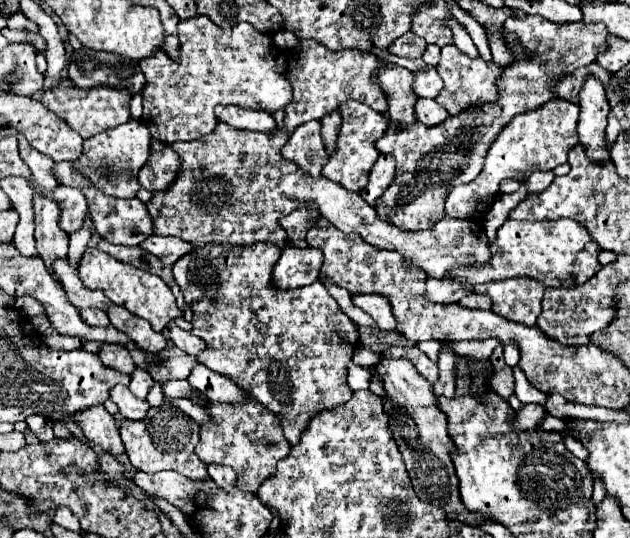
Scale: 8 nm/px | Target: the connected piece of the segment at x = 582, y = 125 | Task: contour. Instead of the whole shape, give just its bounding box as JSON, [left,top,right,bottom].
[578,76,608,162]

